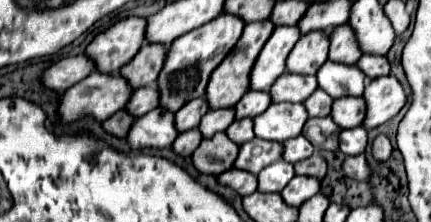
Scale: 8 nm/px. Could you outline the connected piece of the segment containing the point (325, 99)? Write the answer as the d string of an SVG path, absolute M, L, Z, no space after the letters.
M320 88L304 102L304 106L306 106L306 110L308 110L308 114L314 118L314 116L330 116L330 112L332 112L332 98L326 94L326 92L322 92Z

